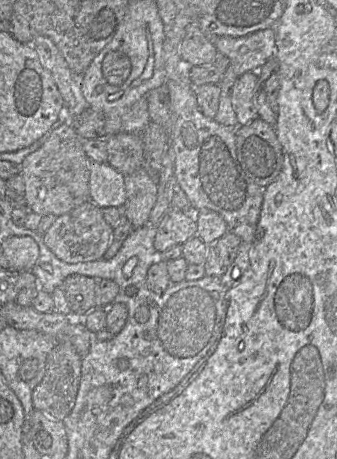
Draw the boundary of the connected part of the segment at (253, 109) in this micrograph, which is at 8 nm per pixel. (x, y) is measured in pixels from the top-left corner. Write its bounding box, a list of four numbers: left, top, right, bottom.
[234,71,258,126]

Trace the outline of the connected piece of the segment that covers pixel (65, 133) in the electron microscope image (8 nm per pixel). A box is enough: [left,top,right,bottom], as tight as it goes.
[20,122,89,216]

